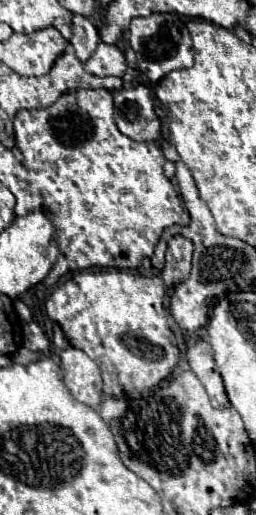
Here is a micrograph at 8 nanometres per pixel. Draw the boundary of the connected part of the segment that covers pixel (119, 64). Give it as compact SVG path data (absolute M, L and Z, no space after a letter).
M99 43L97 51L87 59L87 63L83 63L83 67L87 73L97 77L109 77L109 75L123 77L127 63L123 51L117 45Z

